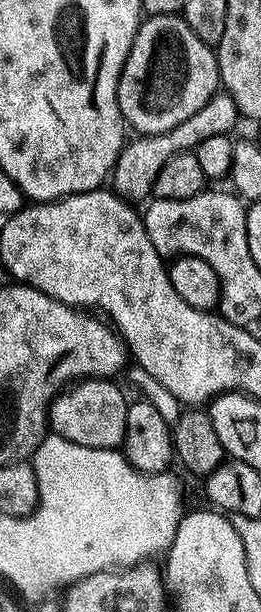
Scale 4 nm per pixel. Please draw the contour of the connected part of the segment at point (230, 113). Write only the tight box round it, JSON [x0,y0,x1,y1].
[111,91,238,203]

